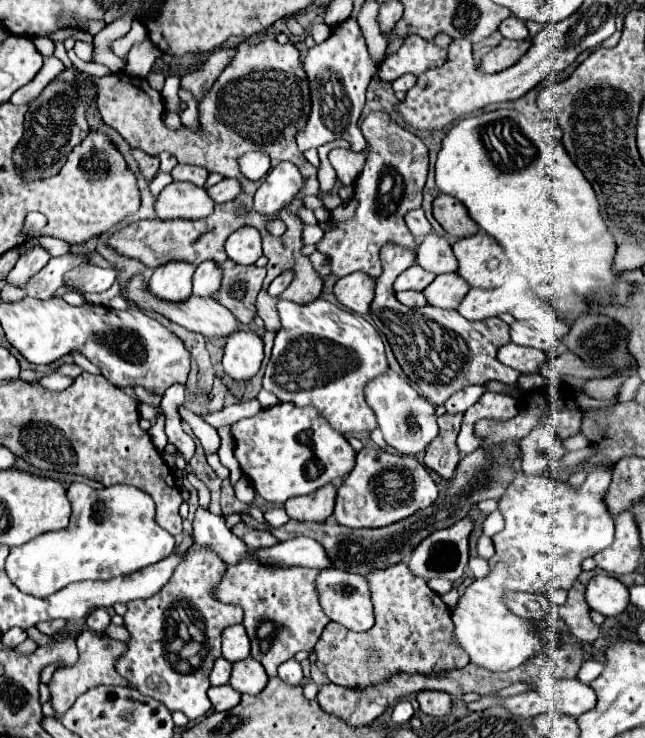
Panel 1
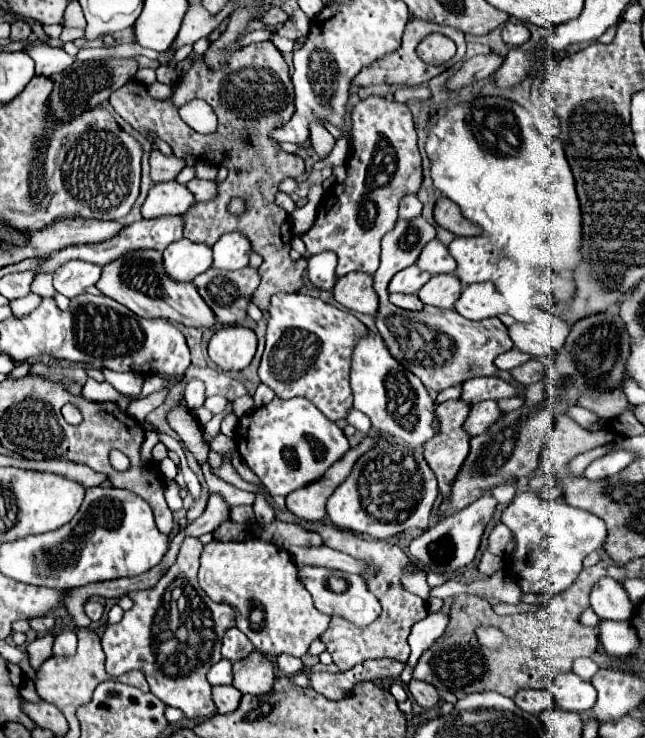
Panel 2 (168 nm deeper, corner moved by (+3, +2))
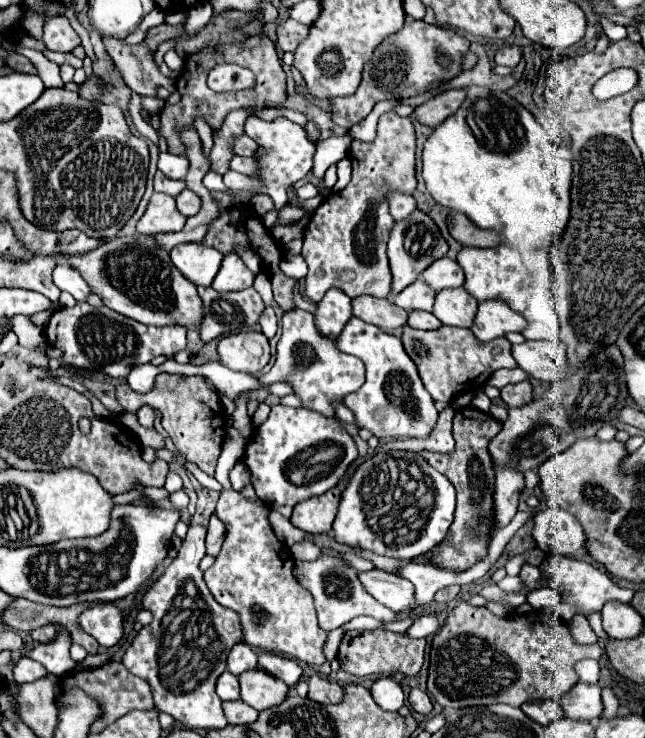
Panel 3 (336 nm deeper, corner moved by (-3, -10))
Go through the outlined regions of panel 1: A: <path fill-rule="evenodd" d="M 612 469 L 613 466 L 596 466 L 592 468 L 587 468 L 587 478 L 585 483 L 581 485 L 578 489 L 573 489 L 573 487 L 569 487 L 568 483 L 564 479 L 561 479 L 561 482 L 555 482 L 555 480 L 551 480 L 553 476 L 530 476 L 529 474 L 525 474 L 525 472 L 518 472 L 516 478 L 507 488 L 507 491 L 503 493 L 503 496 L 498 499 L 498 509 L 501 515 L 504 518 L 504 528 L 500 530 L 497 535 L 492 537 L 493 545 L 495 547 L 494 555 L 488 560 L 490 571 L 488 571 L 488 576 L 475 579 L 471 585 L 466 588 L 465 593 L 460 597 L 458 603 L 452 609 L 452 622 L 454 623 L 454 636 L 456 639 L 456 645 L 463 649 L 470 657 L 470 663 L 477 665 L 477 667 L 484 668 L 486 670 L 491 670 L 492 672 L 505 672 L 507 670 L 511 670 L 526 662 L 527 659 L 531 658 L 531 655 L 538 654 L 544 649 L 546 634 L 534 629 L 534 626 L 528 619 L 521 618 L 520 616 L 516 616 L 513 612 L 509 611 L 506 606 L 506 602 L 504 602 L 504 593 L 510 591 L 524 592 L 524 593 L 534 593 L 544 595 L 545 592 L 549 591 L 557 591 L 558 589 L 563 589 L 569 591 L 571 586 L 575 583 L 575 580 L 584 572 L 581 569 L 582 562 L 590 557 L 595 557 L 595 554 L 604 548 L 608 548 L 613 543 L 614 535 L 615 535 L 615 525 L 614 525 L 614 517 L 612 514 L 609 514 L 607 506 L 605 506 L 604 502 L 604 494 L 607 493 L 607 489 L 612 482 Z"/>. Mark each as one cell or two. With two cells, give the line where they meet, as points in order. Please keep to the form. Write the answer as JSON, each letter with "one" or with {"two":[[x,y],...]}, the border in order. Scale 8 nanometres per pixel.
{"A":"one"}

